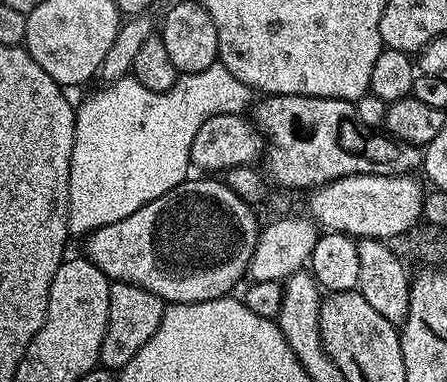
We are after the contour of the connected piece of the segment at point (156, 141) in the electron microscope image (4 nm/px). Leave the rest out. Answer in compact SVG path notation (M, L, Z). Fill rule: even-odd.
M218 62L207 66L207 70L202 72L190 72L182 75L177 81L177 85L170 92L156 92L155 90L147 90L147 86L143 86L136 78L124 78L116 80L113 83L106 83L101 86L98 92L93 92L80 105L75 108L77 125L75 126L75 142L73 143L73 153L71 154L71 170L69 171L69 210L75 214L75 224L82 228L82 233L88 234L94 228L100 228L103 222L110 220L118 220L119 218L127 218L131 214L135 214L135 210L139 210L143 206L147 206L147 202L151 202L155 198L159 198L167 190L171 190L175 186L179 186L190 175L191 161L191 142L195 142L195 134L199 134L199 126L203 126L203 122L207 122L207 118L217 115L218 112L234 111L238 114L244 113L246 110L245 103L248 102L248 94L250 89L243 82L239 82L226 71L225 65Z

